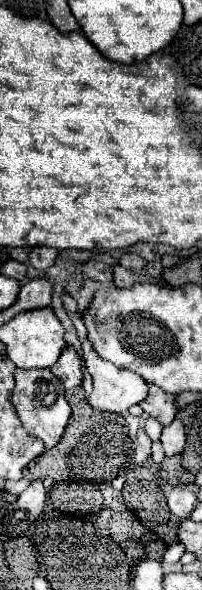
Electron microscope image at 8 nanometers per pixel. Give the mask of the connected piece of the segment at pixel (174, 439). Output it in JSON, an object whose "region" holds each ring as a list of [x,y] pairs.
{"region":[[[174,419],[170,425],[164,427],[160,441],[162,441],[162,445],[164,445],[164,453],[166,453],[166,457],[172,457],[172,455],[182,453],[184,445],[186,445],[184,425],[182,425],[178,419]]]}

